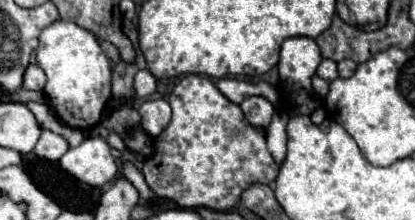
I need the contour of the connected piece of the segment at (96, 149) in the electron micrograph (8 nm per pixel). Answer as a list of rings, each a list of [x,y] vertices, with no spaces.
[[[88,137],[78,147],[68,149],[60,159],[60,165],[78,181],[92,187],[102,187],[116,177],[116,163],[110,155],[110,147],[102,137]]]

